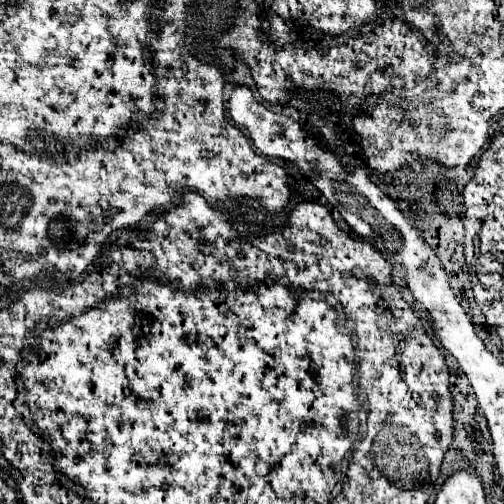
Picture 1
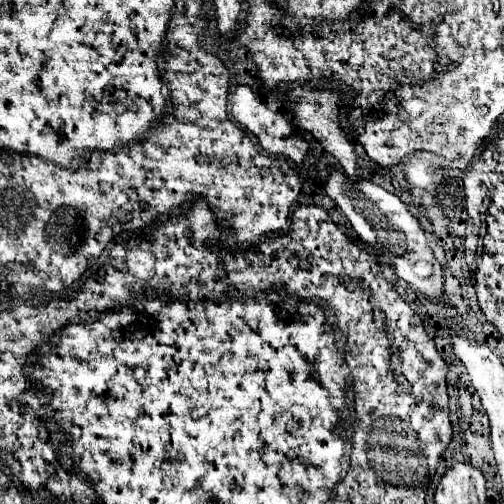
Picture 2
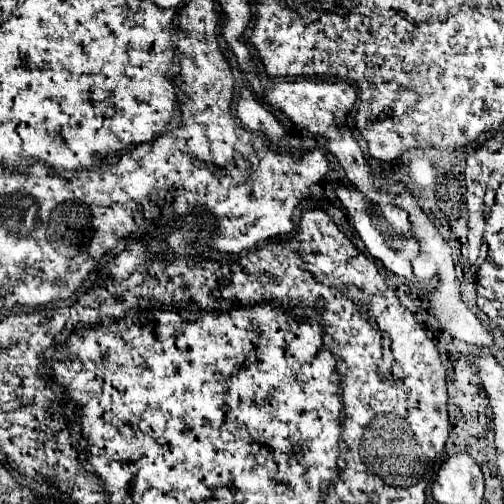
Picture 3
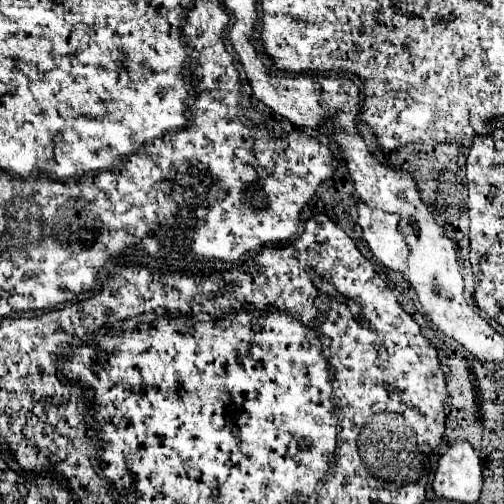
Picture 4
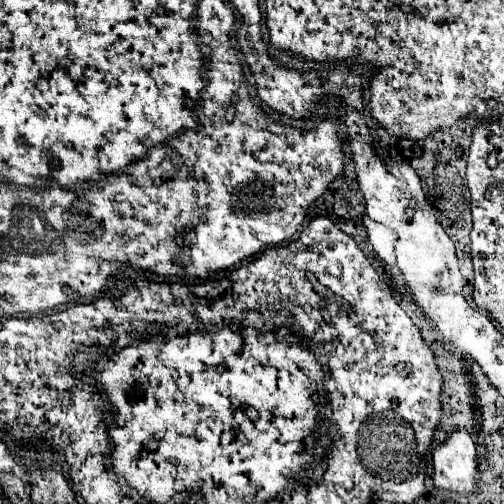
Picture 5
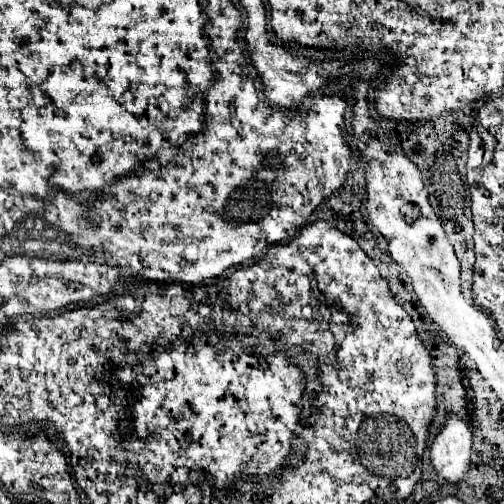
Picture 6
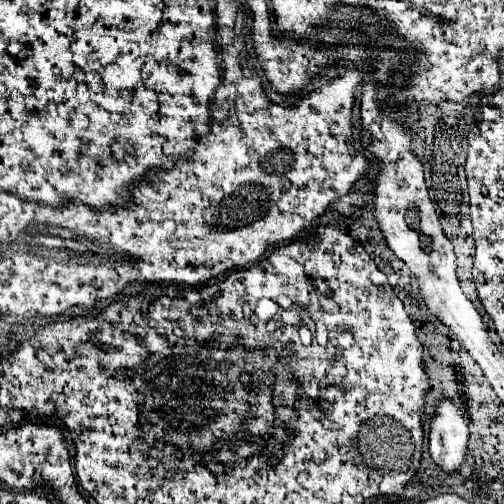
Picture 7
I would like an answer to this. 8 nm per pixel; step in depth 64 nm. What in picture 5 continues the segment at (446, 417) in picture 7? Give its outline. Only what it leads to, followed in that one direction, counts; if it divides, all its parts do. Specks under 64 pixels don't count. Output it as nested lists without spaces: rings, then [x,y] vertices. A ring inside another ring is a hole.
[[[452,432],[448,440],[434,450],[432,458],[436,488],[466,496],[476,492],[476,484],[480,480],[478,456],[474,440],[468,432]]]

